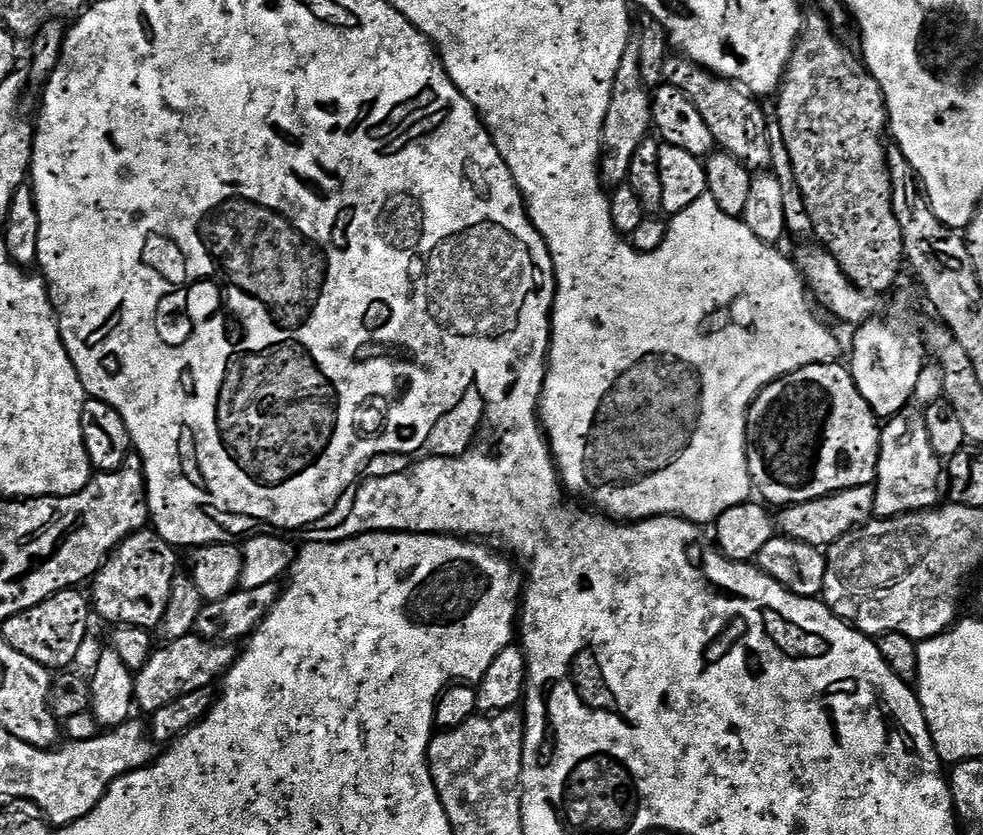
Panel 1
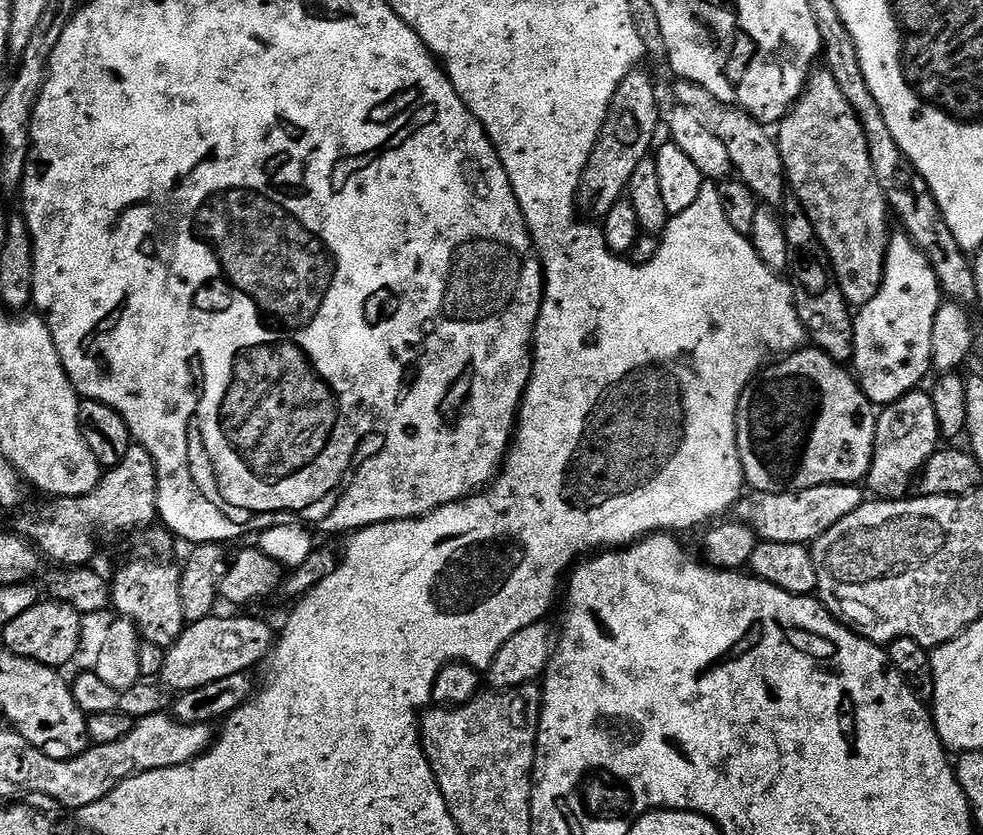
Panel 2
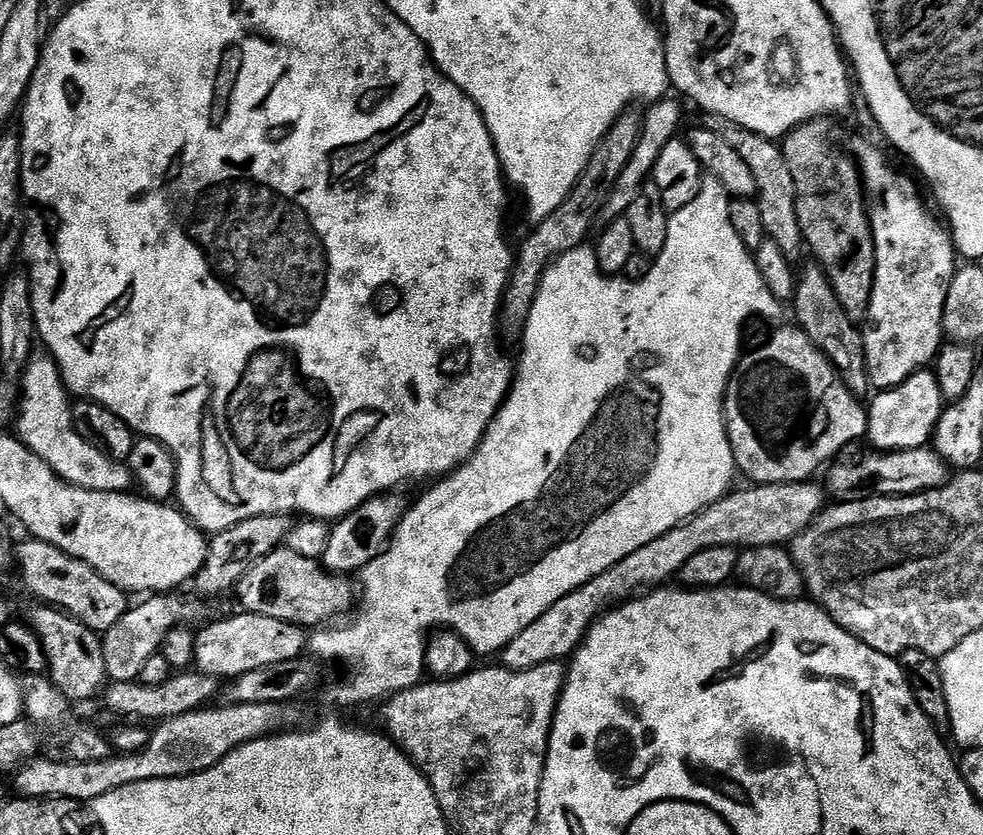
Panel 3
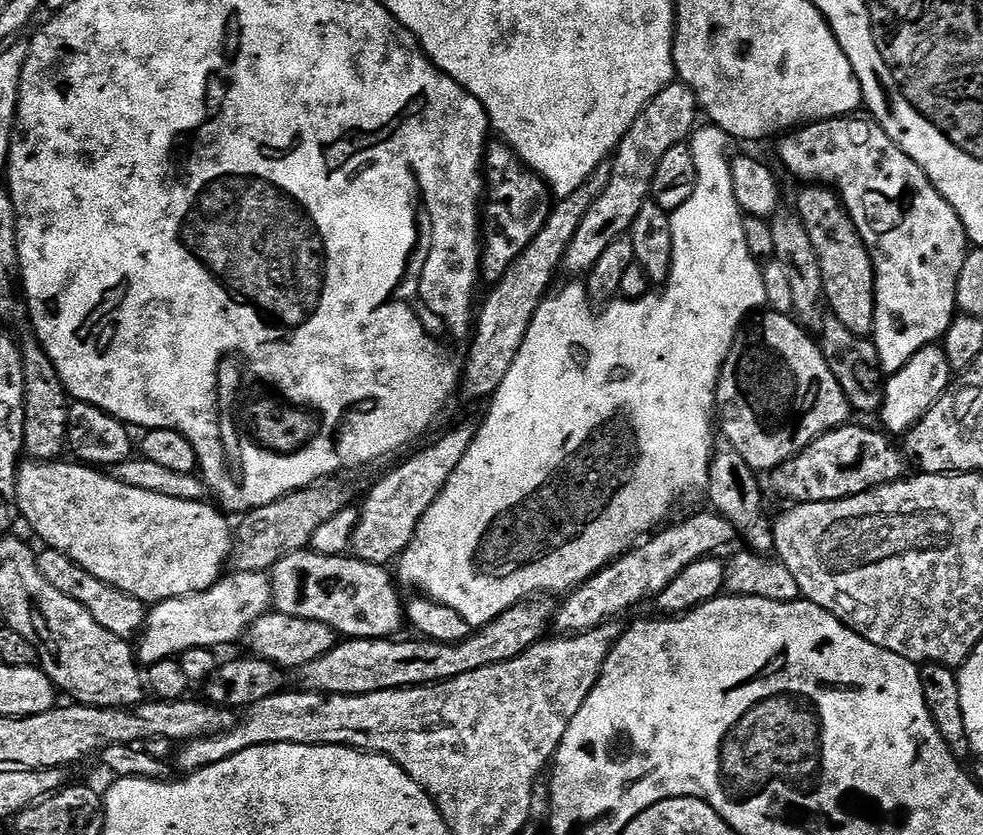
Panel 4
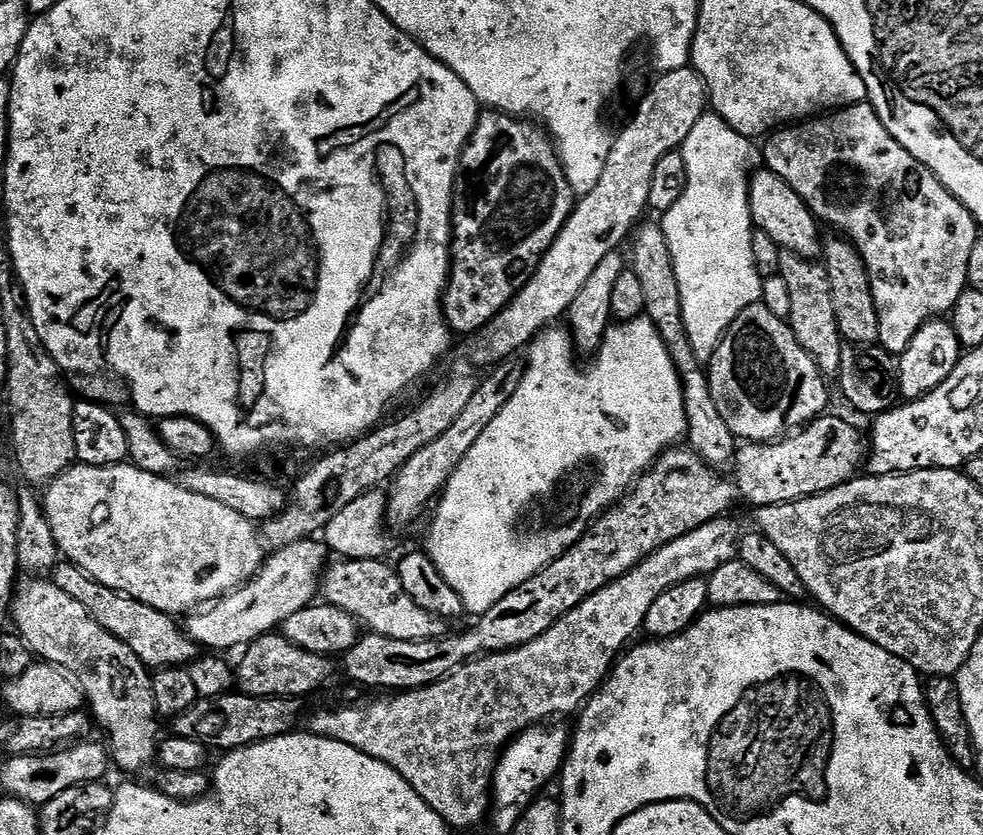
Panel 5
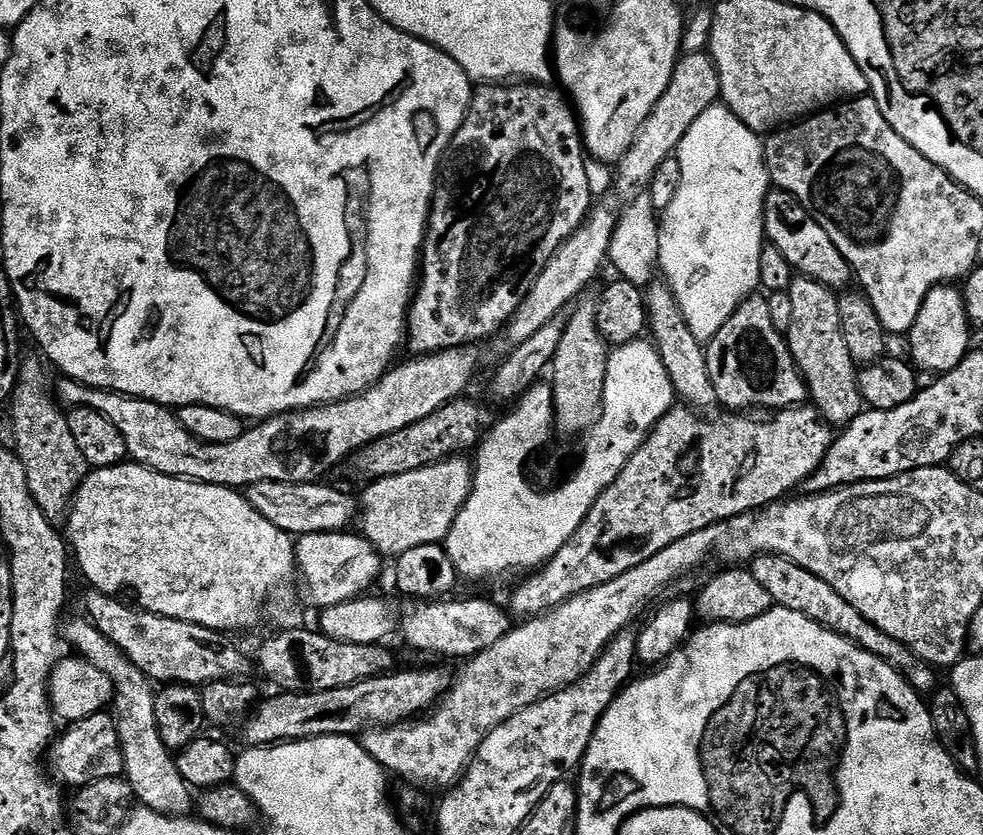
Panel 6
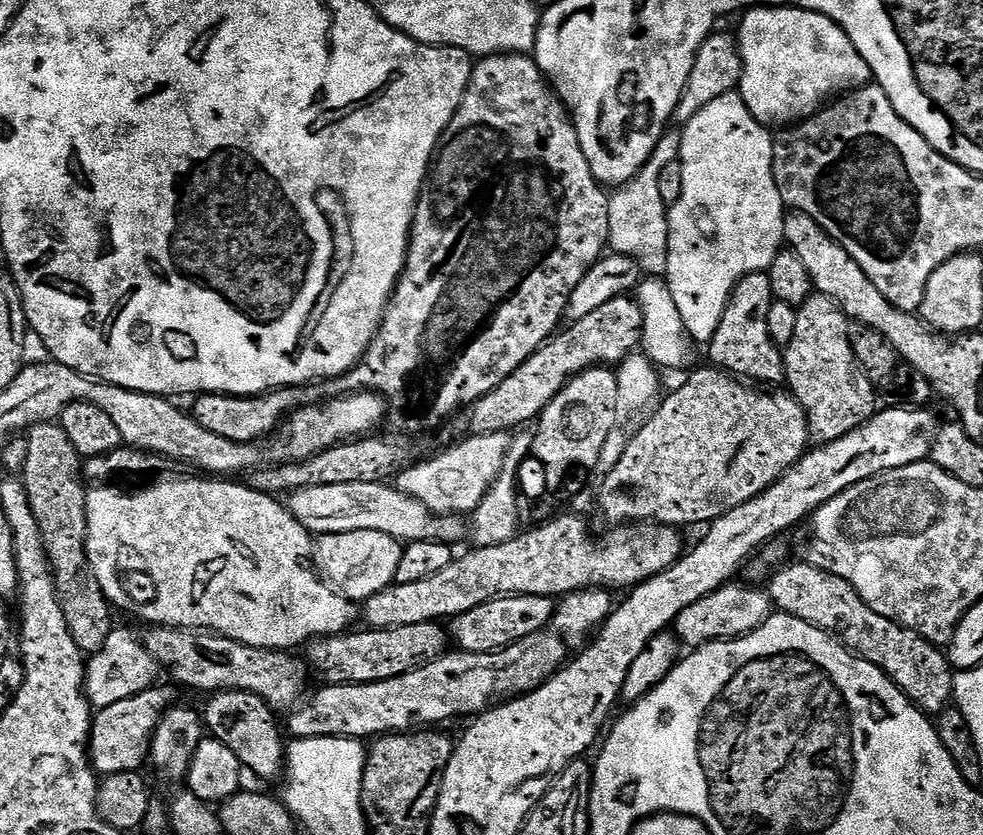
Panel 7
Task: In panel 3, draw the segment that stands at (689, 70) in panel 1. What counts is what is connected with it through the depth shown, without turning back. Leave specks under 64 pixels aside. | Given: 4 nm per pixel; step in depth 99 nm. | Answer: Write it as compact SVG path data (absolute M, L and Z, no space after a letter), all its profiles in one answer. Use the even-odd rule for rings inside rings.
M729 127L723 133L726 142L738 150L738 154L750 166L750 174L756 183L755 202L762 213L764 235L772 240L782 254L793 262L799 261L800 251L805 251L802 226L798 226L798 210L796 209L796 187L794 177L786 167L783 147L775 140L768 140L762 134L754 134L745 128Z

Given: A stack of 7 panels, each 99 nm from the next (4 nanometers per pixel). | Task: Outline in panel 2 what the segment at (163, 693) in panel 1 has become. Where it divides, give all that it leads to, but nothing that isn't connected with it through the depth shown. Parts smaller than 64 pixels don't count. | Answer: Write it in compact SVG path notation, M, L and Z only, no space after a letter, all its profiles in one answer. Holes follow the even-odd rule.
M213 614L202 618L198 622L188 624L183 634L165 651L165 665L158 680L169 693L179 694L198 690L198 686L206 686L210 682L218 682L218 678L230 678L230 674L239 672L251 673L252 667L263 665L267 661L274 643L274 628L264 620L254 620L250 616L219 616Z

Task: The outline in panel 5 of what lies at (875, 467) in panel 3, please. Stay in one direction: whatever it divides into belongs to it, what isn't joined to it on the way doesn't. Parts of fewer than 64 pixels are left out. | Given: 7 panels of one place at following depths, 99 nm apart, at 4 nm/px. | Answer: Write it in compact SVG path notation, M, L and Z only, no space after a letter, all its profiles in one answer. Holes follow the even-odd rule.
M832 415L817 416L811 424L770 444L741 443L734 461L741 498L751 506L765 508L817 496L853 479L865 463L866 440L850 421Z

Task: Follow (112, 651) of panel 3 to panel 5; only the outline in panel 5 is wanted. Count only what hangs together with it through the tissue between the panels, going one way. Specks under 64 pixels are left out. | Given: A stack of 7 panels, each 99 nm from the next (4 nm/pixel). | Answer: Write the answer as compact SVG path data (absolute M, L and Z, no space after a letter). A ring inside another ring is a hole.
M316 538L299 540L285 548L275 549L247 584L187 613L188 637L201 649L220 650L216 648L239 649L260 636L275 633L286 618L290 618L290 614L298 614L298 610L308 607L317 599L328 559L330 553L327 547Z

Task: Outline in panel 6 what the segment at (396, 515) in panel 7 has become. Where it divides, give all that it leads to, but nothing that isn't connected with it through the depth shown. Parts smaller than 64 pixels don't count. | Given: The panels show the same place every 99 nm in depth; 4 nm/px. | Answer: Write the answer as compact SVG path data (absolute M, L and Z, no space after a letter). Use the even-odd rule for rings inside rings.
M258 482L249 484L246 495L250 506L262 514L262 518L270 518L278 530L299 538L311 532L338 532L353 523L358 512L358 504L344 492L336 488L327 488L324 482L310 484L291 484L290 482Z

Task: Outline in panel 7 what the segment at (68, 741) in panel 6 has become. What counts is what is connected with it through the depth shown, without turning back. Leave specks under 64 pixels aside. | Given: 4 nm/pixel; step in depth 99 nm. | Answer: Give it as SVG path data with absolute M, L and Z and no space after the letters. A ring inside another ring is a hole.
M153 686L139 692L136 696L126 698L122 702L114 702L114 706L106 706L99 709L92 718L92 733L88 735L88 758L92 766L93 772L101 777L110 774L122 774L123 772L134 772L142 768L142 764L150 754L150 741L152 732L158 726L160 715L167 708L173 707L181 698L181 689L176 686L172 688L160 688L161 686Z

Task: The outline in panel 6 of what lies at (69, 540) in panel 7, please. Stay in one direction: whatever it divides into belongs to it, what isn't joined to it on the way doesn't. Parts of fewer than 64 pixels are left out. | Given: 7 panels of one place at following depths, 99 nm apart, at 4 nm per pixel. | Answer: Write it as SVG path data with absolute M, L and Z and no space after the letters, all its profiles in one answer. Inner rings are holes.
M25 359L21 363L16 391L12 393L10 401L12 436L16 439L16 456L22 466L26 466L26 482L30 482L34 502L42 506L42 514L46 514L48 520L60 522L67 517L72 498L90 469L86 458L82 458L82 450L78 450L74 442L74 434L70 434L65 409L52 393L54 384L51 379L48 381L49 369L45 361L40 360Z

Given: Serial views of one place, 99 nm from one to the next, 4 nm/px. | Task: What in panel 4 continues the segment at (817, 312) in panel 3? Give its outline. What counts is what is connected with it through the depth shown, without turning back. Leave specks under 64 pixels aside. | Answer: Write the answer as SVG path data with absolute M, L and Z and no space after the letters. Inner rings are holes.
M831 314L819 321L820 336L818 343L834 378L838 378L838 386L842 386L842 394L846 394L849 405L860 412L879 413L884 405L884 385L886 373L878 358L878 350L867 336L853 334L838 322Z

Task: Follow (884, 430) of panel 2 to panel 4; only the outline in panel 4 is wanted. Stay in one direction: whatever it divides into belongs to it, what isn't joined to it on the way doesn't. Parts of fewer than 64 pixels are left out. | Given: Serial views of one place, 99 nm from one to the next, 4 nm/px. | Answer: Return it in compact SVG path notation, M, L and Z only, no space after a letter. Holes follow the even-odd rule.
M939 343L926 346L902 366L902 370L891 373L884 385L884 405L880 408L878 419L885 424L889 433L909 432L915 424L938 402L938 398L953 383L954 373Z

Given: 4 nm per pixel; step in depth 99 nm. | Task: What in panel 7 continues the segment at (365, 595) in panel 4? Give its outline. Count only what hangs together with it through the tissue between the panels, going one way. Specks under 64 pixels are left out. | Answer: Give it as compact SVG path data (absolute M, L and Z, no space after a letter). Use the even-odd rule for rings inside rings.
M497 596L455 617L450 624L450 636L459 651L496 652L499 648L517 644L522 638L545 631L553 623L557 607L557 601L551 596Z

